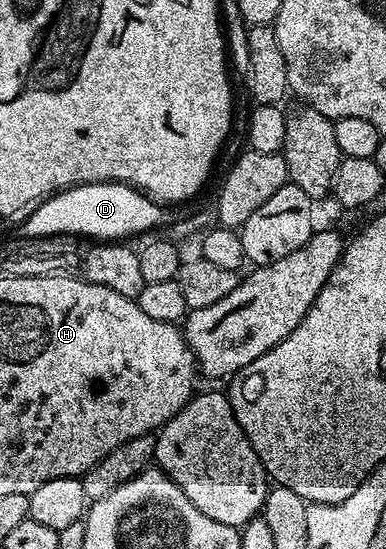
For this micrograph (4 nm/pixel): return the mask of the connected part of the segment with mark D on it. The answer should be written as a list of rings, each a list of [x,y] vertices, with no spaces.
[[[108,182],[105,184],[84,184],[56,193],[39,204],[28,215],[18,235],[22,239],[41,236],[95,236],[97,240],[119,240],[129,234],[139,234],[157,227],[165,221],[167,214],[146,193],[130,185]]]

